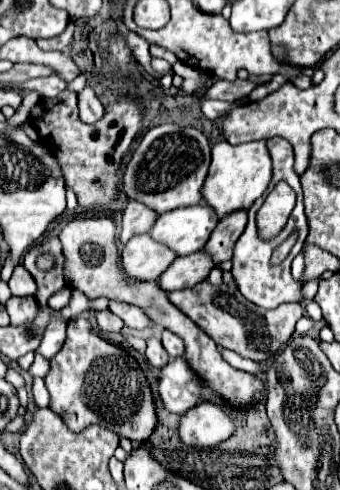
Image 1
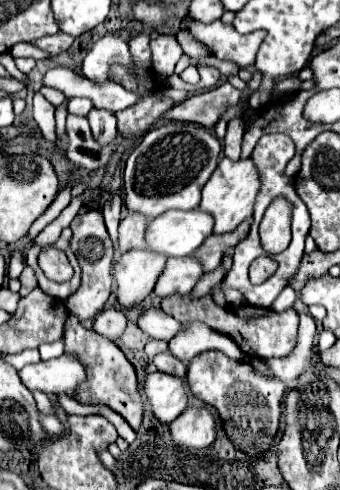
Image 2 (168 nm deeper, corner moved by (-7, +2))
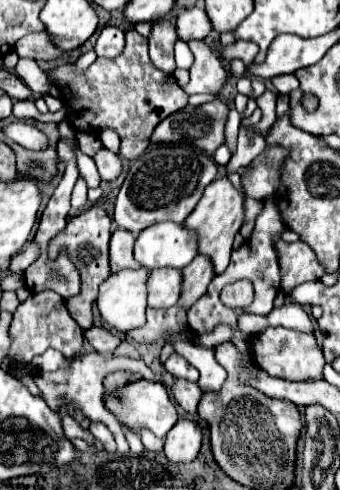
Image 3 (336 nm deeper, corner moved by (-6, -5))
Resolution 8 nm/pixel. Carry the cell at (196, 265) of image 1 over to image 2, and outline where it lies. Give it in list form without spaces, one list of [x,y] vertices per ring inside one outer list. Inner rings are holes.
[[[194,256],[168,258],[164,272],[156,282],[154,292],[158,298],[170,296],[170,294],[188,294],[202,278],[202,274],[204,274],[204,268],[200,260],[194,260]]]

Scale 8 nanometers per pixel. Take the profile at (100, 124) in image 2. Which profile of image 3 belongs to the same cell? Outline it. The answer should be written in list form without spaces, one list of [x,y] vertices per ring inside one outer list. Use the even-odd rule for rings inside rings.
[[[101,149],[95,155],[95,163],[97,163],[101,179],[105,179],[105,181],[115,181],[121,175],[121,169],[123,169],[121,157],[115,155],[115,153],[111,153],[109,149]]]

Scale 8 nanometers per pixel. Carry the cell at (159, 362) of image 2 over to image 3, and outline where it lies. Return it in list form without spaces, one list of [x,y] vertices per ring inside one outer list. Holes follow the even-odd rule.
[[[175,379],[175,383],[171,385],[171,391],[185,413],[191,413],[191,415],[197,413],[197,405],[199,405],[199,399],[203,395],[203,391],[199,391],[197,383],[191,383],[185,379]]]

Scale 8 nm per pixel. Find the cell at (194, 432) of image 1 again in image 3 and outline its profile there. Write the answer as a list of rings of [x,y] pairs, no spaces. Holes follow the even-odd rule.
[[[179,419],[165,437],[165,457],[171,463],[191,463],[201,449],[203,433],[195,421]]]

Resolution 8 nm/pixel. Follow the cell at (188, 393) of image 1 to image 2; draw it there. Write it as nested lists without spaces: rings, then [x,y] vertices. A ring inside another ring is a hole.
[[[152,372],[146,376],[144,392],[152,404],[154,416],[160,422],[176,420],[188,406],[188,382],[184,376],[168,376],[166,372]]]

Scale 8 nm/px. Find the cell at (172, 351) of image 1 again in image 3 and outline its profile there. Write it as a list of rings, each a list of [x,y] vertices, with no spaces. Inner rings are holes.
[[[173,353],[167,361],[165,361],[165,369],[173,375],[173,377],[177,377],[177,379],[187,379],[187,381],[197,381],[199,379],[199,371],[193,367],[193,365],[189,365],[181,355],[177,355],[177,353]]]

